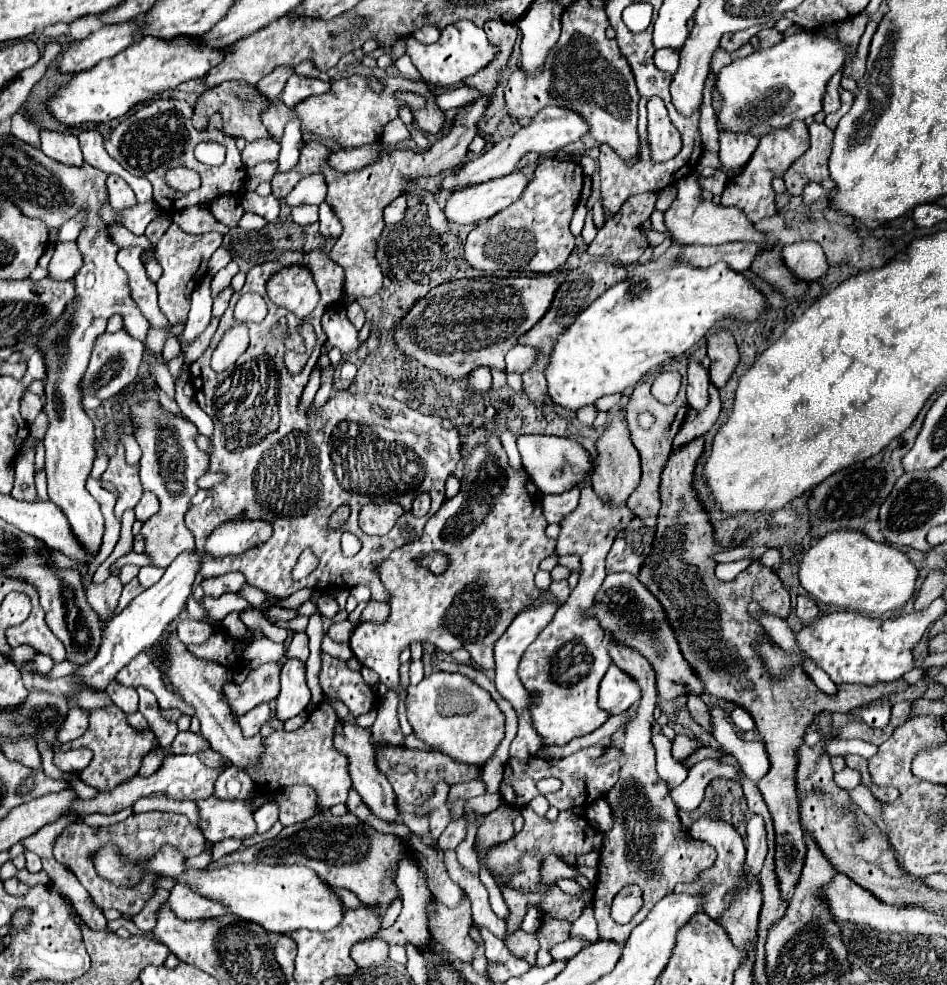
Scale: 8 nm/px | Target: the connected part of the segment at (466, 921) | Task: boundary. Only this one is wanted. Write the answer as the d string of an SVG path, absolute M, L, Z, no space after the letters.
M464 898L458 908L446 908L440 902L434 902L434 906L430 908L430 930L434 938L442 944L442 948L464 962L474 960L474 954L478 950L478 944L468 934L470 922L472 914L468 898Z

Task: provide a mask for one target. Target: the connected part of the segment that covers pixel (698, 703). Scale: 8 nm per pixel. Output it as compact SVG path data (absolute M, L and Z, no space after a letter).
M690 694L690 696L688 696L688 700L686 700L686 706L688 706L688 710L690 710L692 718L694 718L694 720L704 728L704 730L708 730L708 732L710 732L708 706L702 702L702 698L700 698L700 696L696 696L696 694Z

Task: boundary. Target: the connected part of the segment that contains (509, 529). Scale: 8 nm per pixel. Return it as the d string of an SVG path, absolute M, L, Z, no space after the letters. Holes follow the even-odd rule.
M490 438L484 446L478 446L470 454L470 458L466 458L462 490L454 498L446 500L434 516L430 516L424 534L418 540L394 550L390 558L382 562L380 580L390 594L390 614L384 622L362 622L356 626L350 638L350 648L360 664L374 670L380 676L380 682L386 684L386 688L396 688L400 666L398 656L402 654L402 650L412 642L430 642L444 652L464 648L470 652L472 662L480 670L494 670L494 642L506 632L516 614L540 600L542 590L534 584L534 574L538 570L538 564L554 554L556 540L544 534L546 520L542 516L540 502L542 494L530 482L528 474L524 470L512 470L508 466L506 452L498 438ZM428 552L448 554L450 564L446 572L434 574L416 562L418 554Z

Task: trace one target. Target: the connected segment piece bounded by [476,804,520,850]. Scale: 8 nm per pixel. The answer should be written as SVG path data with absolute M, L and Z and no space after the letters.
M500 806L496 808L492 814L486 816L486 820L482 822L482 826L478 828L478 836L476 836L476 844L480 850L486 850L488 846L500 842L500 840L508 840L514 836L512 830L512 820L520 814L518 808L512 806Z

